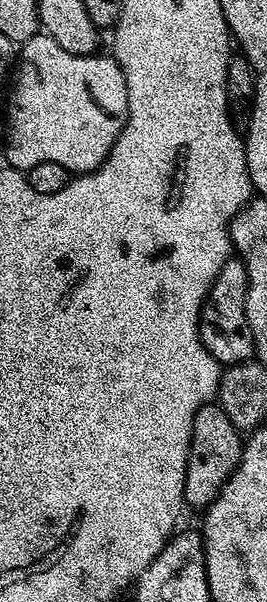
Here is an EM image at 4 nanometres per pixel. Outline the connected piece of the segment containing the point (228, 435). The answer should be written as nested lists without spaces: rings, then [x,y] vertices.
[[[210,403],[195,411],[195,423],[191,423],[191,443],[185,472],[185,505],[204,511],[219,495],[227,479],[236,471],[243,448],[242,430],[235,428],[220,404]]]

